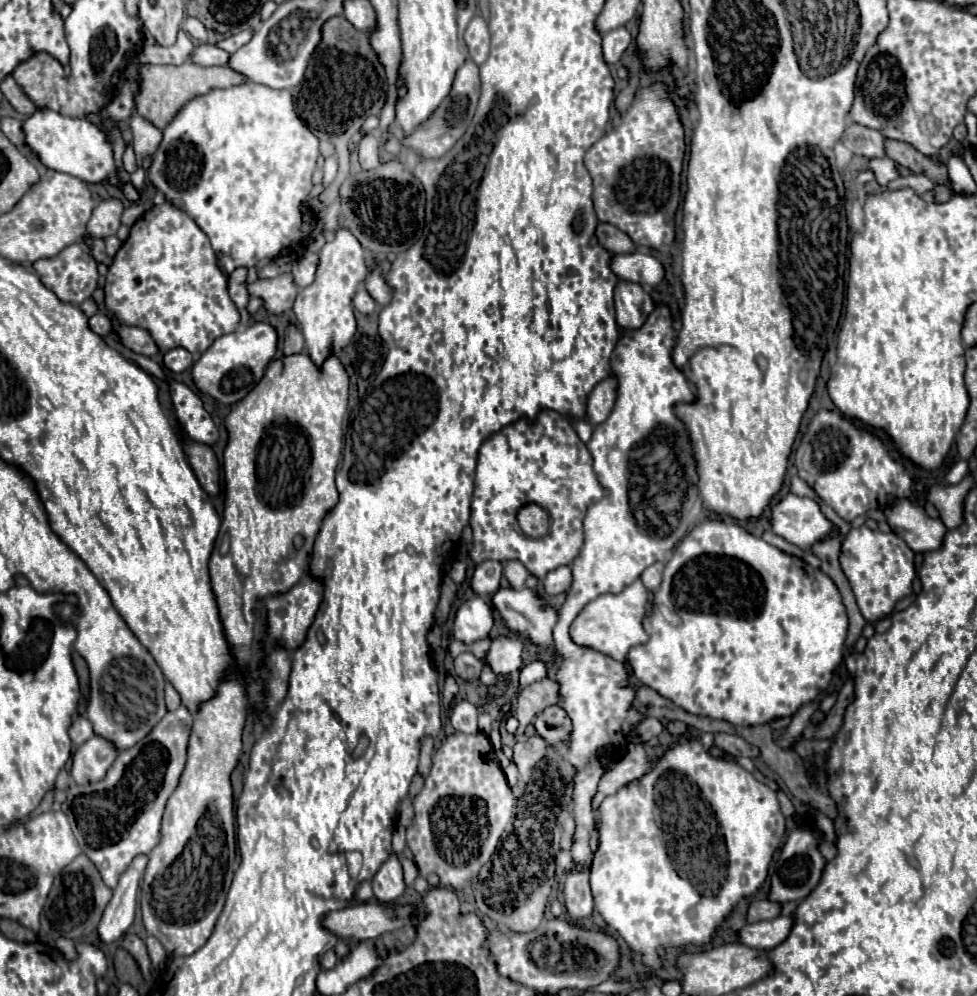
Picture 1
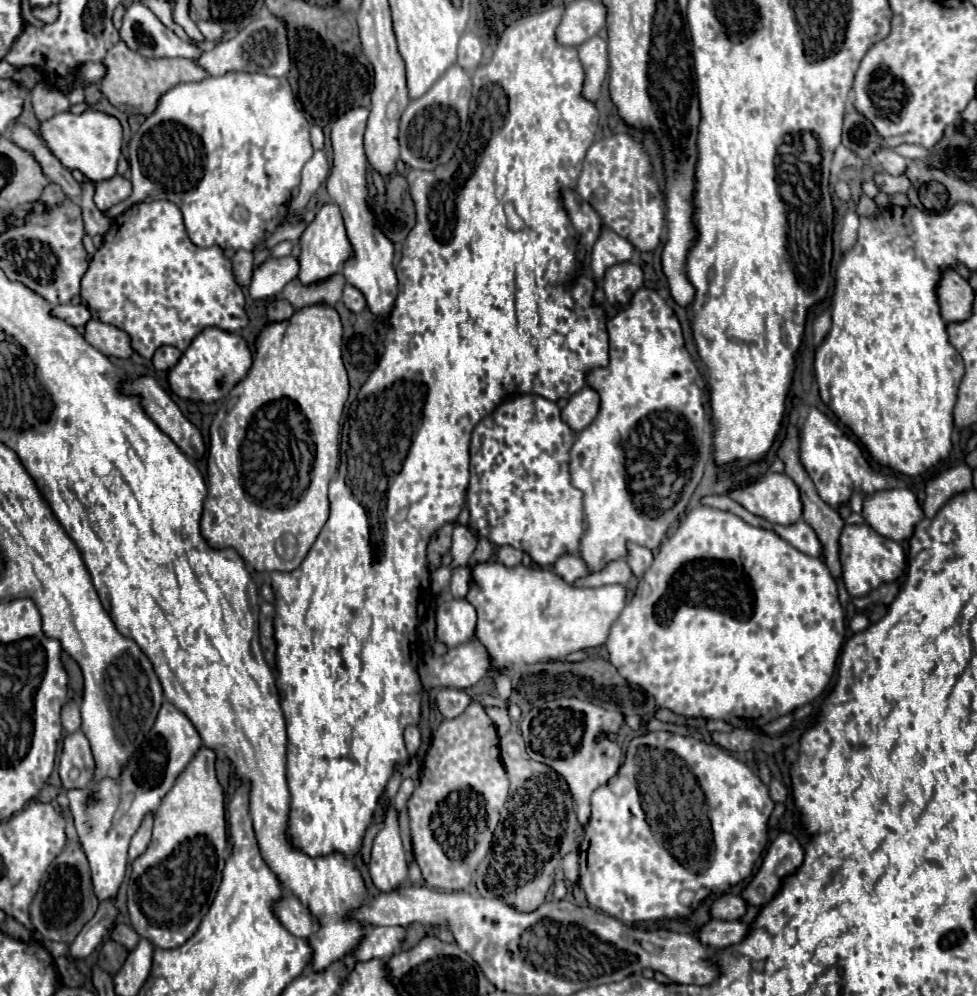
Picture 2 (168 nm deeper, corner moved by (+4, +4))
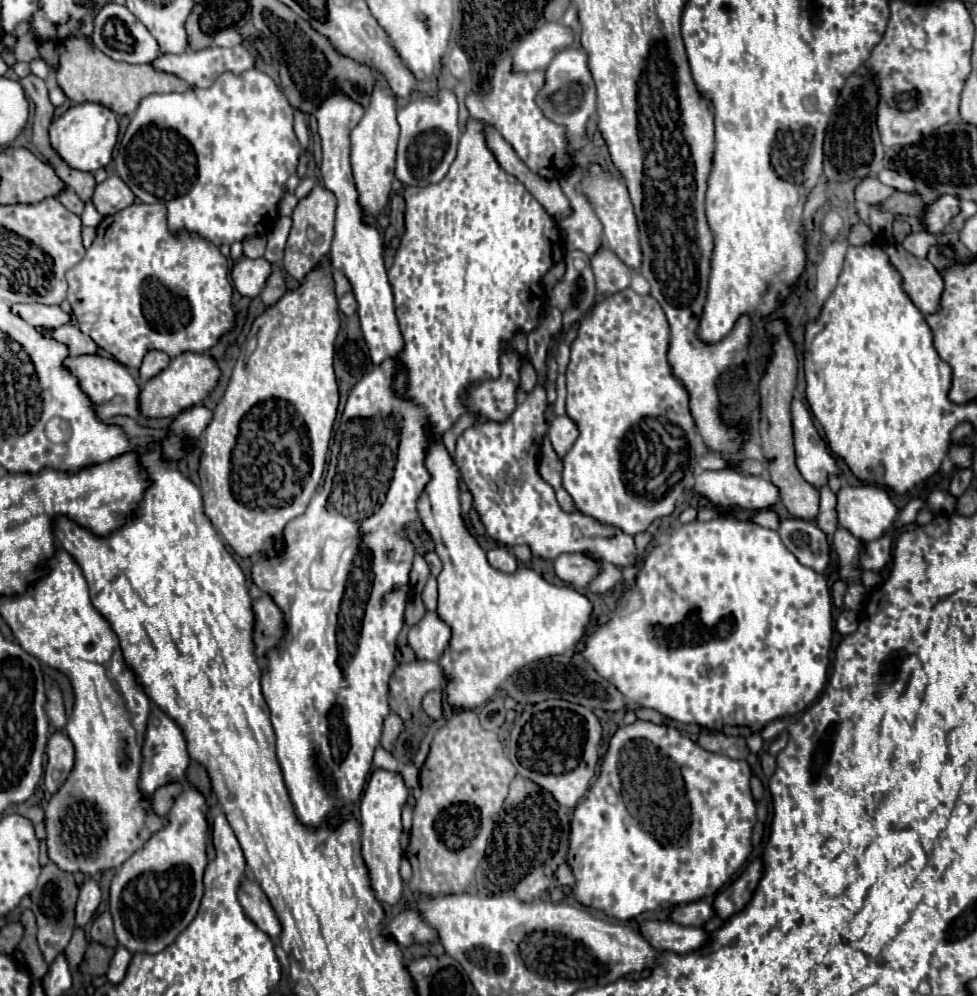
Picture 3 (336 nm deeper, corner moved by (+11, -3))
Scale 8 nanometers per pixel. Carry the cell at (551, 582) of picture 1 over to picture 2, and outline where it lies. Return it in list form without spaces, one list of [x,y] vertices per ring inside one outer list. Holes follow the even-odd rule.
[[[572,553],[572,555],[562,555],[554,563],[554,573],[560,575],[566,583],[574,583],[578,577],[584,577],[588,569],[586,569],[586,563],[580,559],[580,555]]]

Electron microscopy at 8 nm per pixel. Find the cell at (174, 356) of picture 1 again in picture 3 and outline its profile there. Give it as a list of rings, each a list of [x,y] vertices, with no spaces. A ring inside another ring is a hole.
[[[149,350],[149,354],[145,354],[143,358],[143,364],[139,368],[139,376],[143,382],[147,382],[149,378],[157,376],[167,364],[169,364],[169,356],[165,352],[159,352],[159,350]]]

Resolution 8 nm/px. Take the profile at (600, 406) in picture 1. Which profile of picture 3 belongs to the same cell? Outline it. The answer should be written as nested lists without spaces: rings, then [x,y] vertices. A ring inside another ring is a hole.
[[[567,416],[553,418],[553,422],[549,426],[549,438],[551,438],[553,450],[557,452],[557,456],[563,458],[567,454],[567,450],[573,446],[573,442],[577,440],[577,436],[579,436],[579,430]]]

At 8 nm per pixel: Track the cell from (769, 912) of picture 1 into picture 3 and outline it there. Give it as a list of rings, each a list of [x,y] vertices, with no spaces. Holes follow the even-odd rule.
[[[697,900],[697,902],[689,902],[689,904],[681,904],[675,906],[669,914],[669,920],[681,924],[681,926],[703,926],[703,922],[707,922],[711,916],[715,916],[715,910],[711,906],[709,900]]]

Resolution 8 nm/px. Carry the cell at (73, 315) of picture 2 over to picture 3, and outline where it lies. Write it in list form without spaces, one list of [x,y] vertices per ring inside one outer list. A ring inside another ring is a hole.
[[[13,304],[13,314],[21,316],[25,322],[35,326],[37,330],[43,328],[57,328],[71,320],[59,306],[45,306],[45,304]]]

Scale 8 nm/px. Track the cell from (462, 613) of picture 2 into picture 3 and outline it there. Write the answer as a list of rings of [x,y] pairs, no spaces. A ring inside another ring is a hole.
[[[427,612],[421,622],[409,628],[409,648],[415,652],[417,660],[437,662],[451,638],[451,630],[445,622],[437,618],[437,614]]]

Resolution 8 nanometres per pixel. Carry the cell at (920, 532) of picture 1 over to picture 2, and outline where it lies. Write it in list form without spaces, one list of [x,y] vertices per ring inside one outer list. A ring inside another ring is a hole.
[[[886,489],[866,497],[864,519],[880,535],[902,543],[912,535],[912,527],[924,519],[924,511],[910,489]]]

